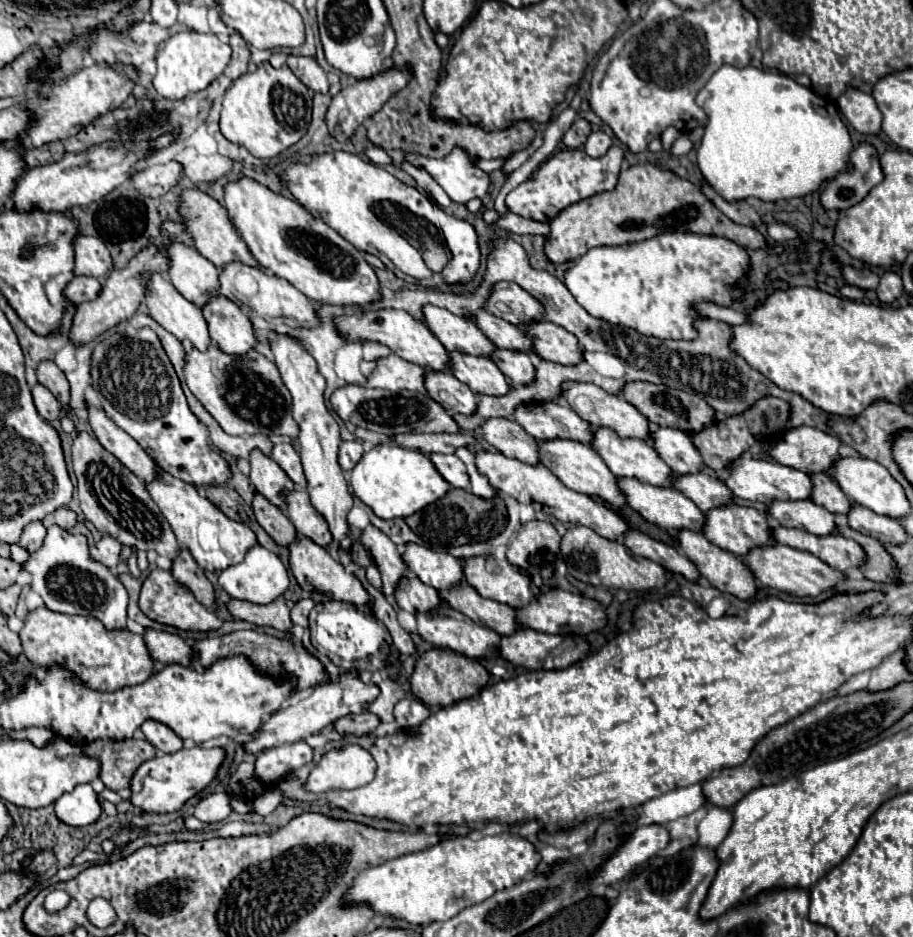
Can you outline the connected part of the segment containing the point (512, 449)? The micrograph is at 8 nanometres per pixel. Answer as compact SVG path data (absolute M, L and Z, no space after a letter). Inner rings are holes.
M490 419L482 425L484 439L494 445L506 457L520 459L528 465L540 465L538 461L538 439L530 437L512 419Z

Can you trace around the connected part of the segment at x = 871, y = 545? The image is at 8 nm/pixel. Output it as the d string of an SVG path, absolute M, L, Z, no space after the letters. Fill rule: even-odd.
M844 517L836 519L836 527L838 527L840 535L844 535L848 539L854 539L856 543L860 543L864 547L864 551L868 555L866 565L862 565L862 571L864 571L866 579L870 579L874 583L892 583L892 577L896 573L894 557L890 557L890 553L886 553L886 547L878 539L850 529L844 521Z

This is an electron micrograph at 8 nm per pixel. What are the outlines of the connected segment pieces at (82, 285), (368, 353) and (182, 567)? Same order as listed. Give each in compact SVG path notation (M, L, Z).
M78 275L64 289L64 295L66 295L68 301L72 301L74 305L78 305L82 301L94 301L94 297L98 297L100 291L102 291L102 283L98 279Z
M368 341L362 347L364 347L364 359L378 359L390 355L390 349L386 349L386 345L378 345L376 341Z
M182 549L180 555L174 559L172 565L172 575L178 583L186 585L194 597L208 607L210 611L216 611L216 595L214 595L214 587L212 583L206 579L206 575L202 573L202 569L198 567L198 563L194 561L194 557L190 555L188 549Z

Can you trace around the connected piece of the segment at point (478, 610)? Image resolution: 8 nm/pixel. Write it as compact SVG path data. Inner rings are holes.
M458 585L450 591L442 591L440 597L446 603L450 603L452 609L464 613L466 617L470 617L474 623L482 627L494 629L498 635L514 635L514 631L520 627L512 607L482 597L470 585Z

